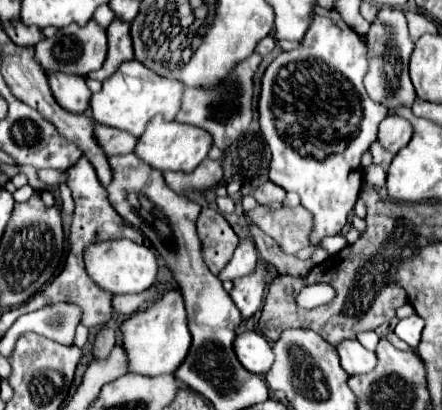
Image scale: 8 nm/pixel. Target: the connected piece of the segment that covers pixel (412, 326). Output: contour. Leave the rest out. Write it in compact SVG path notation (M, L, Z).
M415 313L415 315L407 317L407 319L401 319L399 325L395 327L395 333L397 333L397 337L401 337L407 345L411 345L415 349L419 345L419 341L421 341L423 325L425 325L423 319Z

